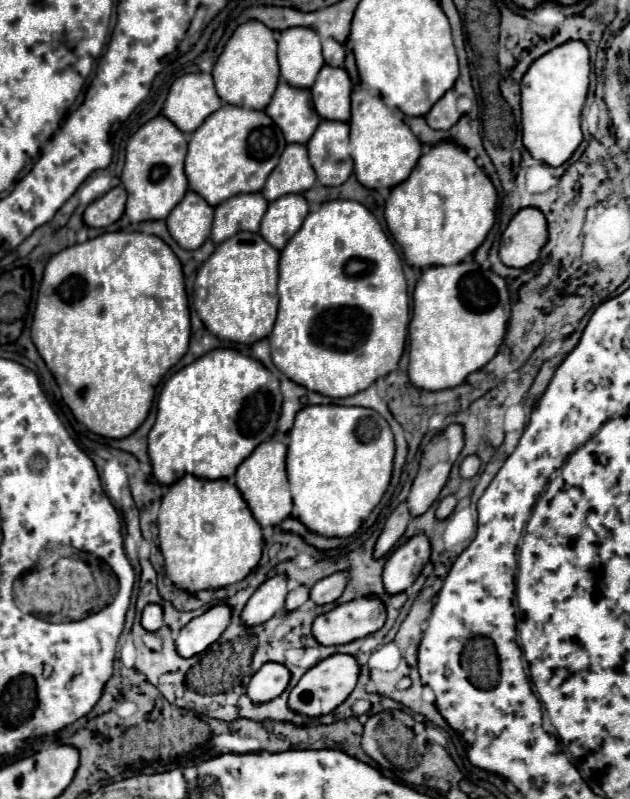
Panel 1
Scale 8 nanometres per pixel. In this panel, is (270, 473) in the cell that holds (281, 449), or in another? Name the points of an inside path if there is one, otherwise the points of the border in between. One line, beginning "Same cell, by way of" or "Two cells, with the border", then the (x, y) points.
Same cell, by way of (271, 472)

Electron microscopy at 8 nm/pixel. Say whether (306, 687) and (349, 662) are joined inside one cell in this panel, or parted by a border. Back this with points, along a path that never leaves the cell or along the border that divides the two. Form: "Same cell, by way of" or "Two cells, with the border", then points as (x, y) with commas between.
Same cell, by way of (328, 678)

